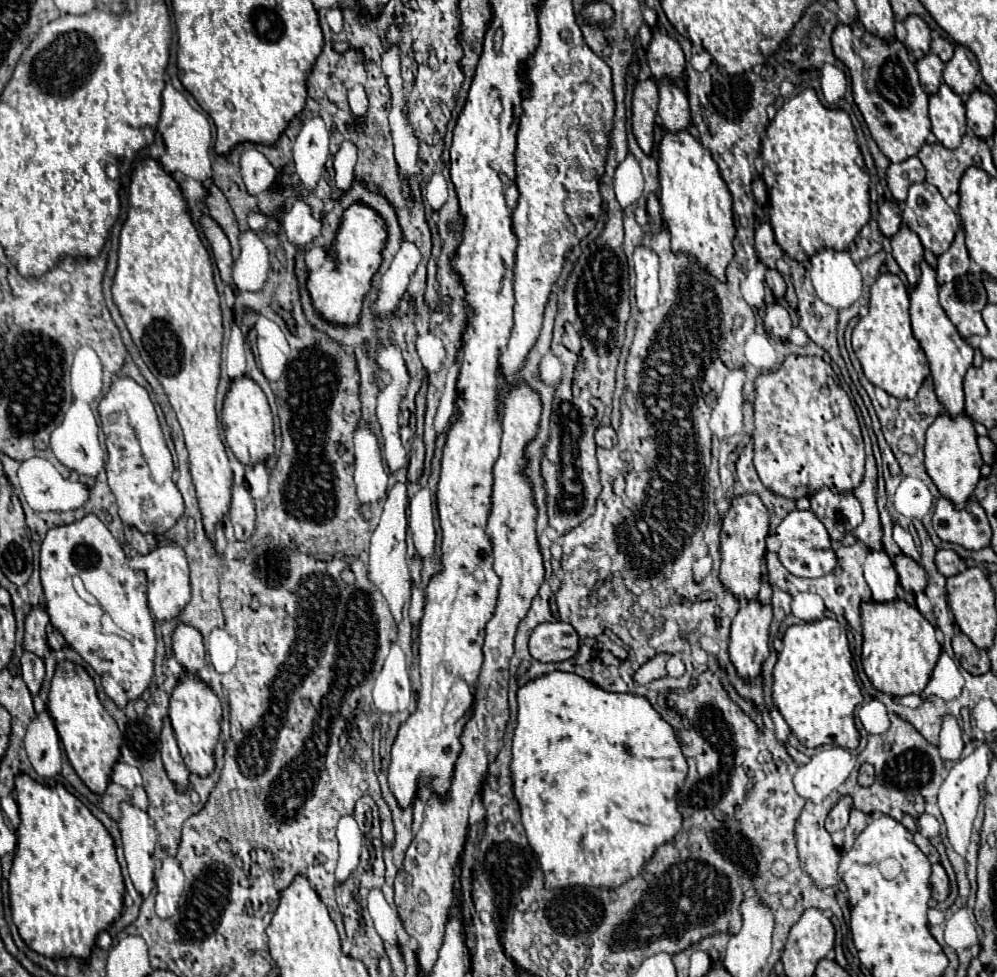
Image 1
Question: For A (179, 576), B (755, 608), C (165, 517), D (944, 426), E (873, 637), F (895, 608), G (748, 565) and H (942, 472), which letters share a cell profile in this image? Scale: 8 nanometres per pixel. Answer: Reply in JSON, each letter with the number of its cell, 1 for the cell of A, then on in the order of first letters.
{"A":1,"B":2,"C":3,"D":4,"E":5,"F":5,"G":6,"H":4}

